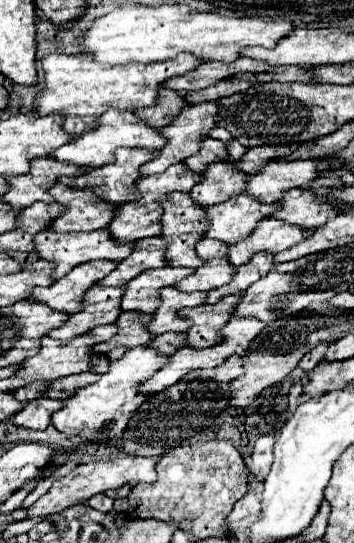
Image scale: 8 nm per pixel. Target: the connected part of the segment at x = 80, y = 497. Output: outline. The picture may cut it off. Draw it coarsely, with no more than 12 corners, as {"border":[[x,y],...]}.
{"border":[[159,456],[87,462],[27,516],[51,516],[125,482],[157,480]]}

